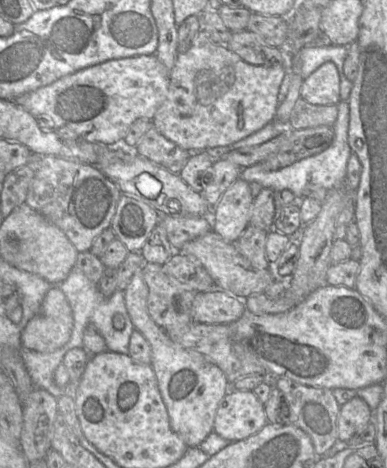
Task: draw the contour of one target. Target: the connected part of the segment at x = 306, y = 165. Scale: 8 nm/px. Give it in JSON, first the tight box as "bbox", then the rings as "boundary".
{"bbox":[239,100,353,200],"boundary":[[[340,100],[337,104],[338,116],[333,125],[334,139],[331,145],[323,152],[304,158],[290,166],[275,171],[265,170],[261,164],[244,168],[239,176],[248,182],[256,182],[262,188],[270,188],[276,192],[290,190],[298,200],[306,195],[311,186],[325,188],[327,191],[344,187],[348,160],[353,153],[348,144],[349,105],[347,101]]]}

